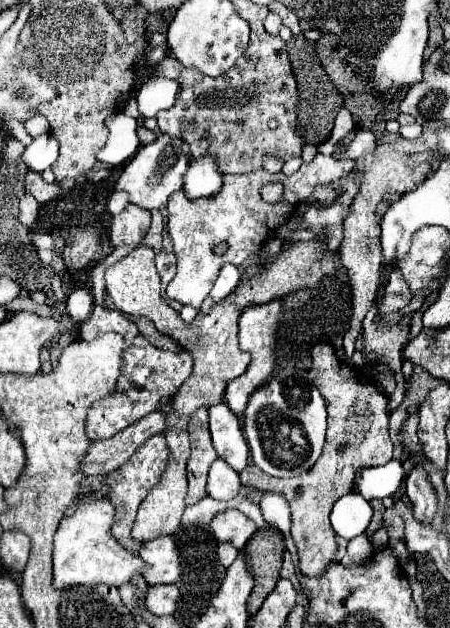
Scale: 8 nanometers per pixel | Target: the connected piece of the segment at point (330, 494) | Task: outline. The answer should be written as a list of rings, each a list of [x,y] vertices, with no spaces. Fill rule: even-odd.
[[[317,344],[311,350],[313,366],[309,370],[309,378],[319,388],[327,402],[329,426],[327,426],[327,442],[323,454],[315,462],[315,466],[295,478],[273,478],[263,474],[257,466],[249,464],[239,476],[243,486],[281,492],[291,504],[291,536],[295,540],[297,556],[299,556],[299,572],[305,576],[319,576],[333,560],[337,550],[335,532],[329,524],[329,512],[333,504],[353,492],[353,476],[359,468],[387,464],[393,458],[393,444],[389,440],[387,422],[387,396],[377,390],[377,384],[363,376],[351,362],[337,360],[331,344]]]

